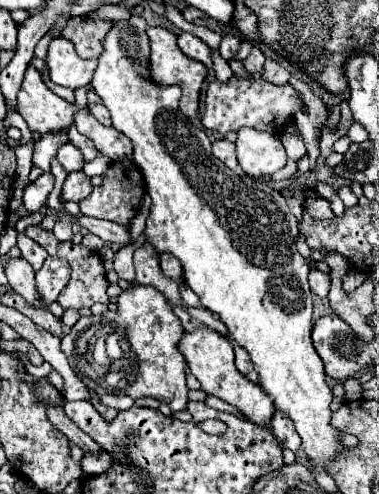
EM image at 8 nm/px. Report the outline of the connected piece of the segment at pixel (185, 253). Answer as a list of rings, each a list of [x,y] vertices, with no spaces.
[[[132,16],[130,20],[126,22],[118,22],[106,36],[104,40],[104,52],[100,54],[98,58],[98,68],[94,72],[94,78],[92,78],[92,86],[94,86],[94,92],[102,98],[102,102],[106,104],[106,108],[110,110],[112,114],[112,126],[122,132],[124,136],[128,136],[134,144],[134,164],[142,170],[142,176],[144,176],[144,182],[146,182],[146,192],[150,194],[152,198],[152,208],[150,208],[150,216],[146,220],[146,240],[152,242],[152,246],[156,248],[156,252],[170,252],[174,254],[182,266],[184,266],[184,278],[186,278],[186,284],[194,290],[194,294],[200,298],[200,304],[202,308],[214,312],[220,316],[220,320],[226,324],[228,332],[230,332],[230,338],[242,346],[252,362],[254,362],[254,368],[256,372],[260,374],[260,386],[264,388],[264,392],[274,400],[274,406],[280,408],[286,416],[292,418],[294,426],[296,426],[296,432],[300,434],[302,438],[302,448],[304,452],[308,454],[310,460],[314,460],[318,466],[324,468],[326,460],[328,458],[334,458],[344,446],[338,442],[338,430],[330,426],[330,402],[332,402],[332,390],[330,386],[326,384],[326,372],[324,372],[324,366],[322,366],[322,360],[320,356],[316,354],[314,346],[312,346],[312,338],[310,338],[310,332],[312,332],[312,292],[308,288],[308,272],[310,272],[310,266],[308,262],[300,256],[300,252],[296,250],[296,238],[298,238],[298,222],[294,218],[294,214],[290,212],[284,196],[274,190],[270,184],[266,184],[264,180],[256,180],[256,178],[250,178],[250,176],[236,176],[230,168],[226,168],[222,162],[218,162],[214,156],[212,156],[212,144],[208,140],[208,136],[204,134],[204,130],[200,126],[194,126],[190,122],[190,118],[186,118],[180,110],[178,110],[178,98],[180,98],[180,88],[178,86],[158,86],[154,82],[150,82],[148,78],[148,56],[150,56],[150,44],[148,44],[148,36],[146,36],[146,20],[140,18],[140,16]]]

